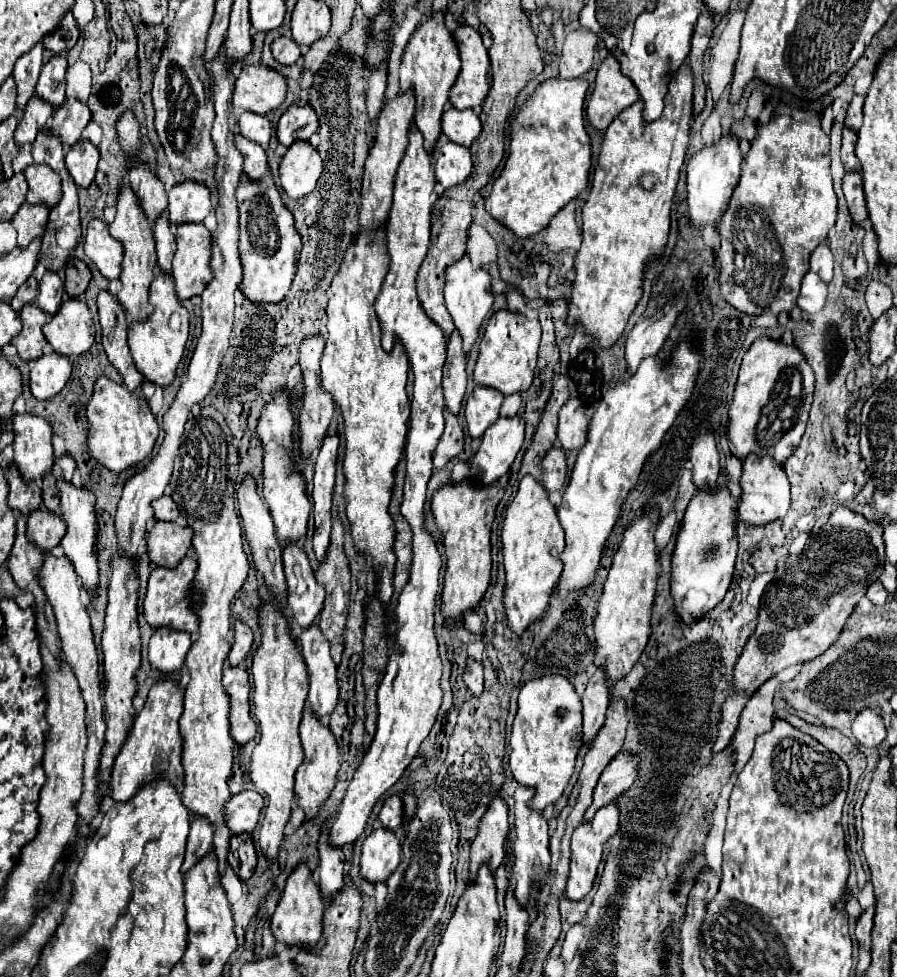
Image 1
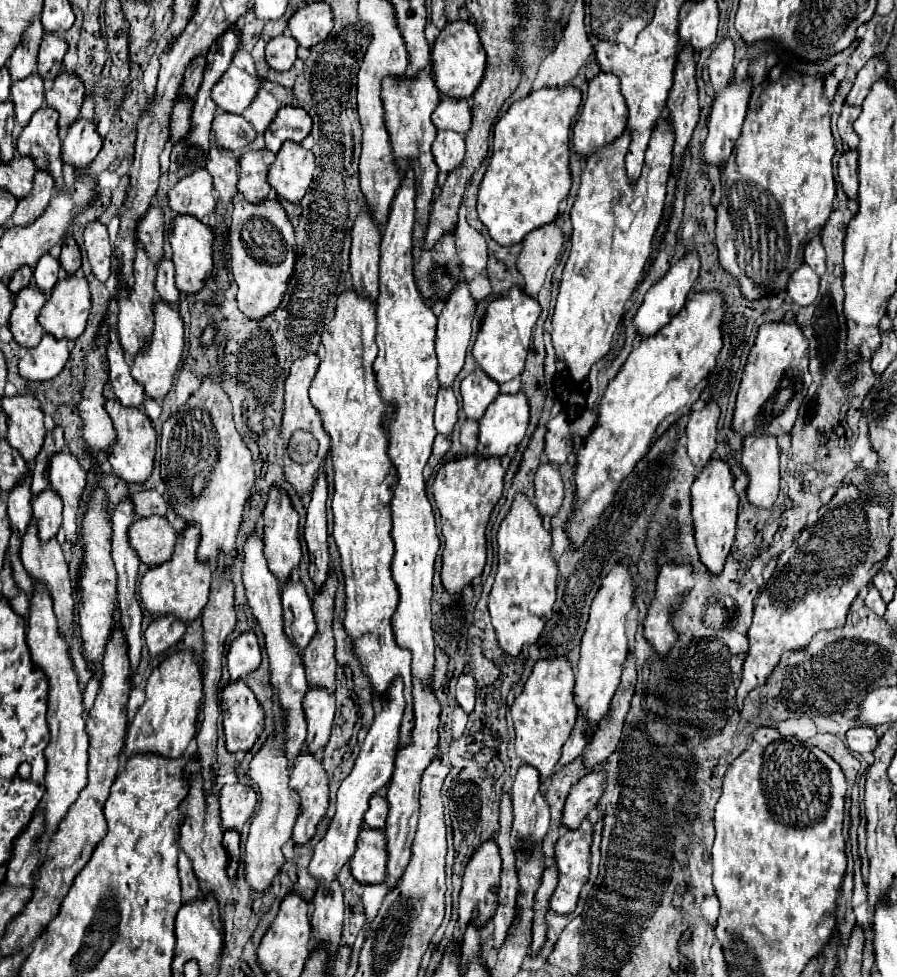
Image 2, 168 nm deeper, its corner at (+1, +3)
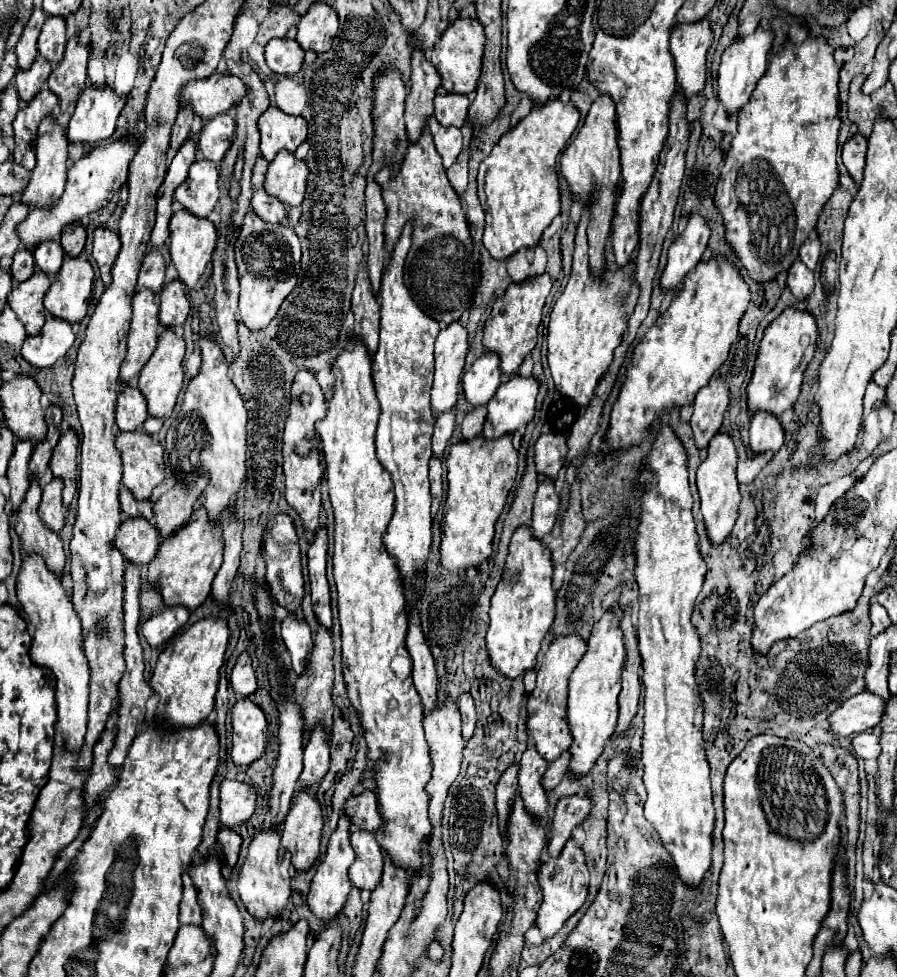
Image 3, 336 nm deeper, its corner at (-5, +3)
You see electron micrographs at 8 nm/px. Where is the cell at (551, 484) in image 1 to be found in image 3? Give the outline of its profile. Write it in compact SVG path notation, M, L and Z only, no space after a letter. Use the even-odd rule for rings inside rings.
M544 477L536 491L534 499L534 515L532 515L532 529L538 539L548 535L558 519L560 513L560 495L554 489L554 481Z

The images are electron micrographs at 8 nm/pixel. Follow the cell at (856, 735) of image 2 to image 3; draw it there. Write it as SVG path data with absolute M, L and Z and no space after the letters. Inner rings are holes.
M864 731L852 739L852 747L862 759L876 759L880 755L880 739L872 731Z

